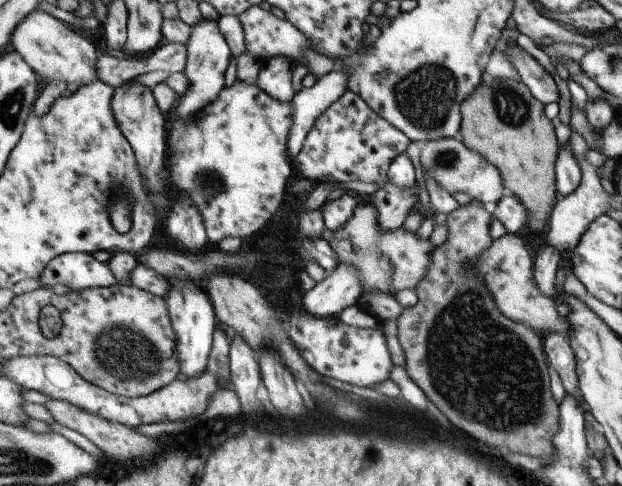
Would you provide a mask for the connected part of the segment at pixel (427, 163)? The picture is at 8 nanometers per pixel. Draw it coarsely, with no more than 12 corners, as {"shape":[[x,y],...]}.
{"shape":[[463,140],[421,145],[421,166],[488,212],[507,193],[500,168]]}

